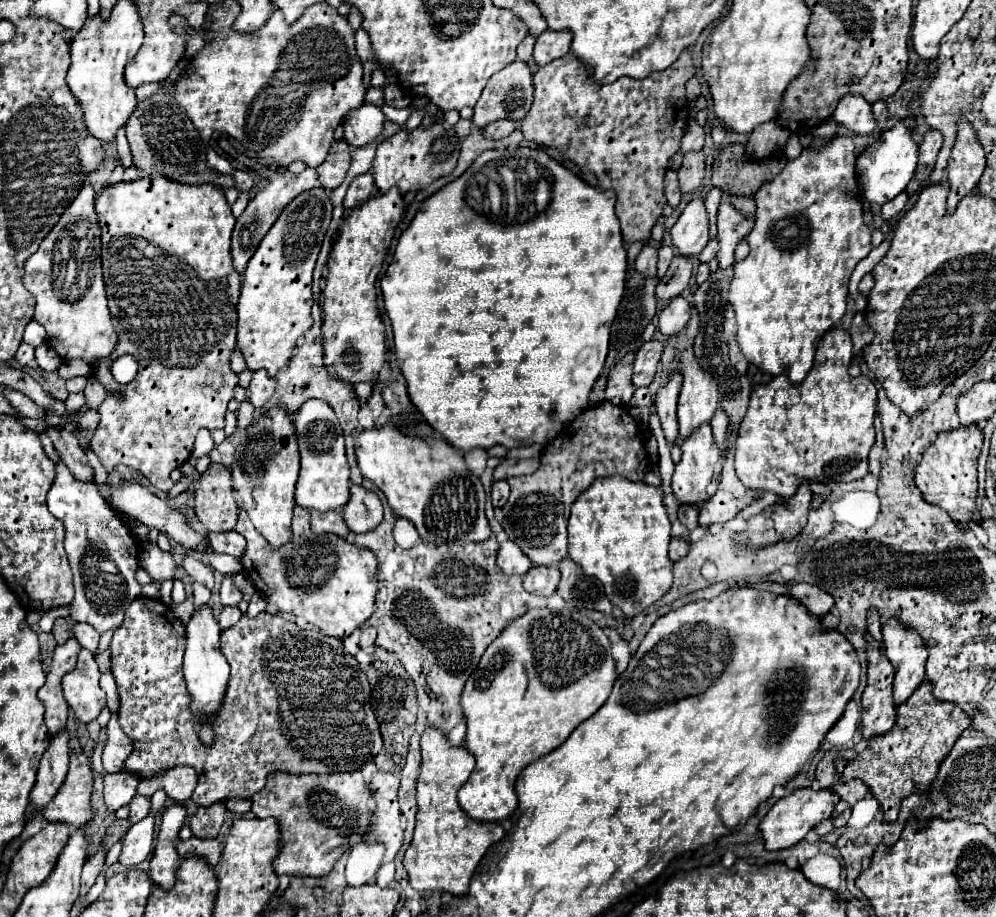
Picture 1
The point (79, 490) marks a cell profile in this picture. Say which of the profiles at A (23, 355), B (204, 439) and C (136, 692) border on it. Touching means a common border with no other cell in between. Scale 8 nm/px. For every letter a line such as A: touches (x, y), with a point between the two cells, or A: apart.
A: apart
B: apart
C: touches (125, 612)

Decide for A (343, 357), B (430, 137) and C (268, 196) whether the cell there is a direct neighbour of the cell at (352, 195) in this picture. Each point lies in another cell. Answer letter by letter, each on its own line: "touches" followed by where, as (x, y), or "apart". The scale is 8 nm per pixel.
A: touches (362, 201)
B: touches (373, 182)
C: apart

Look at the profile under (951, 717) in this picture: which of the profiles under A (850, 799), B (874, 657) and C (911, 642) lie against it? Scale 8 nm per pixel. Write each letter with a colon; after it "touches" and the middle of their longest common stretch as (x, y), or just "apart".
A: touches (856, 778)
B: touches (888, 729)
C: touches (912, 693)

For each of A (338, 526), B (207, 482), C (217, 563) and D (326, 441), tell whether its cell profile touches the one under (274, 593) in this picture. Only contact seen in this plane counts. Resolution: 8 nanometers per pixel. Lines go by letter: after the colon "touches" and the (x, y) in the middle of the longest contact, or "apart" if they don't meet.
A: touches (324, 533)
B: touches (237, 519)
C: touches (241, 565)
D: touches (303, 507)

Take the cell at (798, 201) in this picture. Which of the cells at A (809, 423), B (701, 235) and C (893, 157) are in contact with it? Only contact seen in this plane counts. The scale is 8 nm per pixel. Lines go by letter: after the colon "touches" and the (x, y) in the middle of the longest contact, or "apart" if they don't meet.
A: touches (811, 366)
B: apart
C: touches (856, 175)

